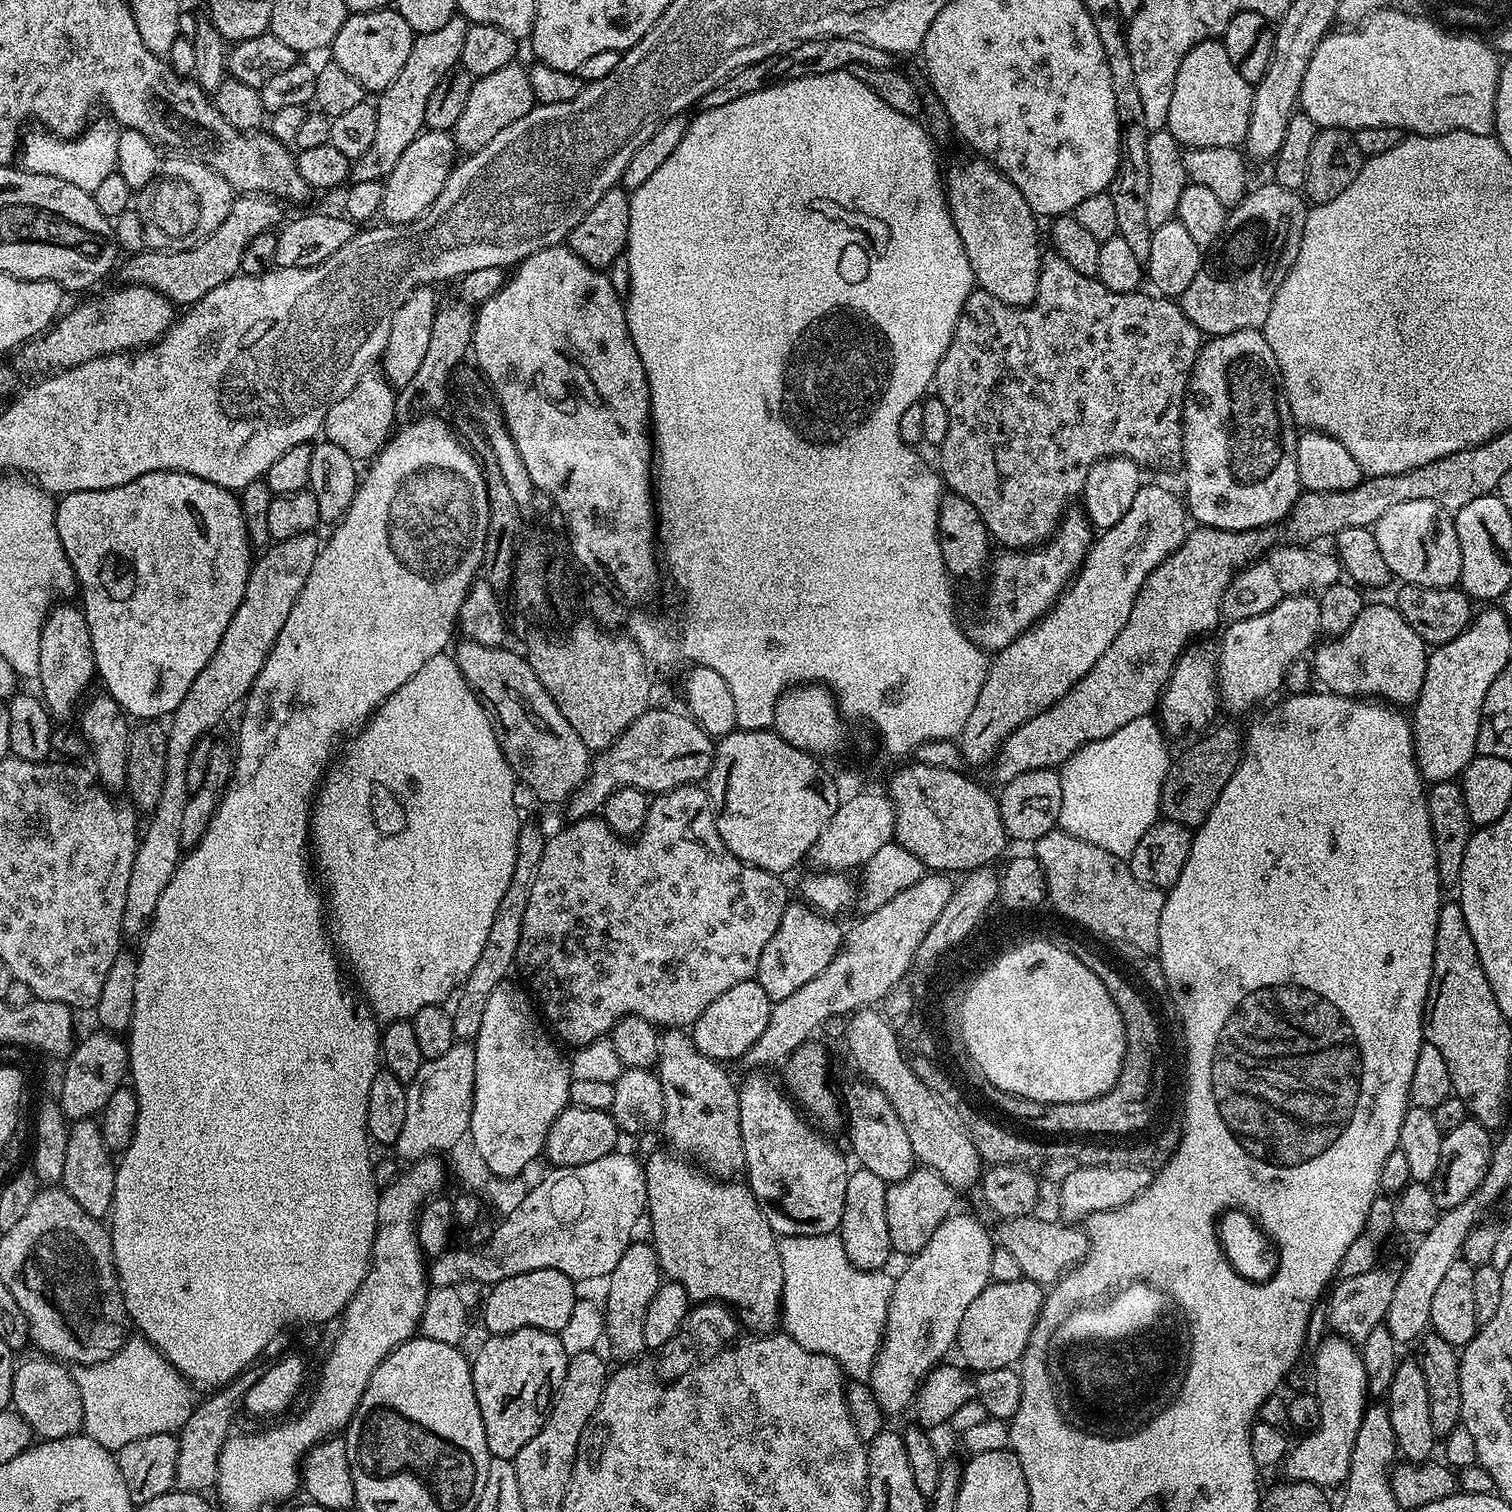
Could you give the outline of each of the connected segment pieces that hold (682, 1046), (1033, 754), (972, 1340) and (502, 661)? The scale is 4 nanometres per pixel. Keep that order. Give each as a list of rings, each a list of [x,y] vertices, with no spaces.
[[[668,1030],[661,1035],[658,1075],[664,1095],[662,1129],[677,1153],[703,1162],[709,1173],[720,1178],[731,1177],[731,1172],[739,1173],[744,1166],[738,1114],[740,1093],[724,1068],[727,1067],[723,1063],[706,1058],[697,1050],[687,1031]]]
[[[1196,526],[1185,535],[1184,541],[1172,554],[1158,565],[1146,578],[1140,592],[1134,598],[1130,618],[1126,626],[1106,647],[1093,668],[1077,681],[1065,696],[1057,699],[1048,709],[1022,722],[1002,741],[990,761],[992,776],[997,785],[1008,784],[1018,775],[1028,771],[1059,769],[1064,761],[1090,740],[1101,740],[1114,730],[1122,730],[1126,722],[1149,715],[1160,703],[1160,693],[1168,684],[1172,667],[1181,652],[1193,643],[1203,632],[1208,632],[1216,623],[1221,623],[1220,603],[1226,586],[1241,568],[1261,559],[1273,547],[1271,527],[1251,528],[1245,532],[1227,532],[1216,528]]]
[[[1021,1278],[1005,1284],[989,1282],[982,1294],[970,1302],[968,1315],[960,1323],[958,1352],[960,1348],[961,1354],[968,1356],[972,1347],[980,1351],[977,1356],[969,1358],[967,1367],[979,1371],[1013,1367],[1028,1345],[1028,1335],[1040,1314],[1040,1305],[1044,1303],[1045,1295],[1045,1289],[1032,1280]]]
[[[466,639],[459,643],[454,651],[458,670],[492,717],[496,741],[517,781],[544,802],[563,803],[588,776],[590,750],[538,682],[527,655],[519,656],[508,646],[482,646]]]

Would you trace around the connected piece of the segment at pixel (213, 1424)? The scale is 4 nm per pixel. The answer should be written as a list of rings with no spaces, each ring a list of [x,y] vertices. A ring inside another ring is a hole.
[[[253,1366],[244,1369],[235,1380],[223,1385],[219,1390],[208,1394],[204,1401],[192,1409],[190,1418],[186,1418],[178,1433],[178,1466],[176,1467],[175,1487],[182,1492],[208,1494],[215,1489],[218,1474],[218,1458],[224,1441],[230,1435],[228,1427],[232,1424],[232,1415],[236,1407],[241,1407],[244,1395],[258,1382],[261,1369]]]

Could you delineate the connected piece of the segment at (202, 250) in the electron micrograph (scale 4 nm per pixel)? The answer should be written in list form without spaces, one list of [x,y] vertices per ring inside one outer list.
[[[237,195],[230,206],[230,214],[226,214],[226,222],[222,222],[214,234],[198,242],[198,246],[177,252],[143,250],[129,255],[124,264],[125,281],[128,284],[145,284],[176,306],[197,304],[206,294],[210,294],[210,290],[214,290],[214,286],[222,286],[222,282],[240,272],[246,246],[250,246],[258,234],[271,232],[281,223],[279,207],[281,205],[270,196]]]

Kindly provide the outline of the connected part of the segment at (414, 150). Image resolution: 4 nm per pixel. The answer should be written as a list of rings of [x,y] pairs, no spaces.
[[[429,128],[421,131],[414,142],[410,142],[399,155],[394,170],[383,181],[381,217],[387,223],[399,226],[423,216],[442,192],[457,156],[455,137],[449,131],[434,131]]]

